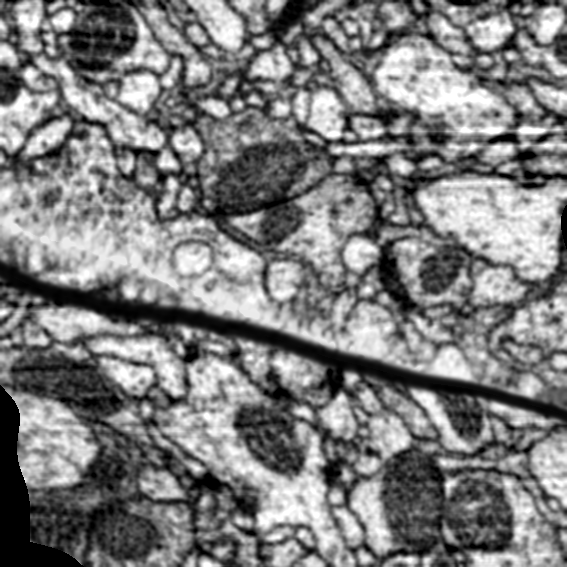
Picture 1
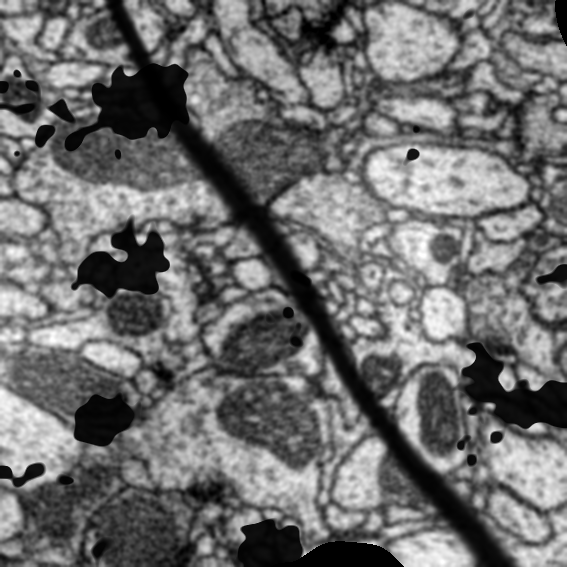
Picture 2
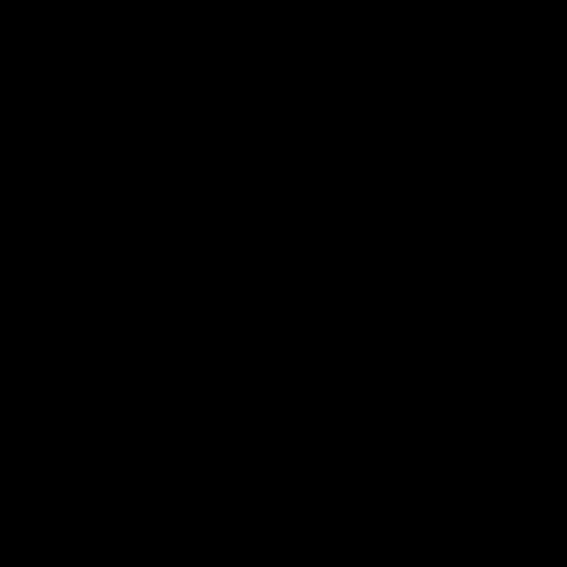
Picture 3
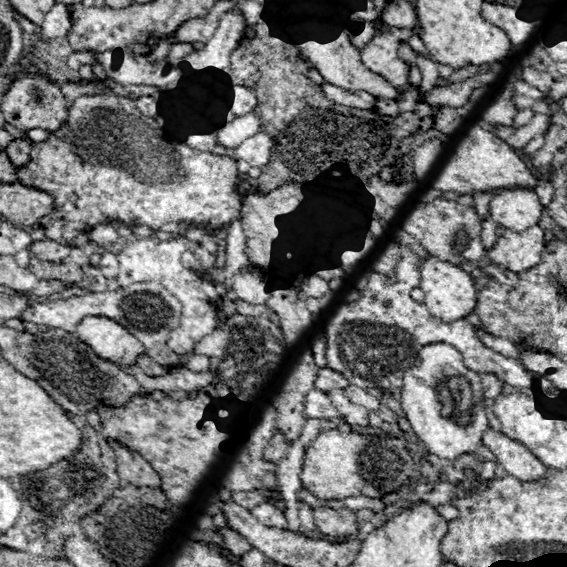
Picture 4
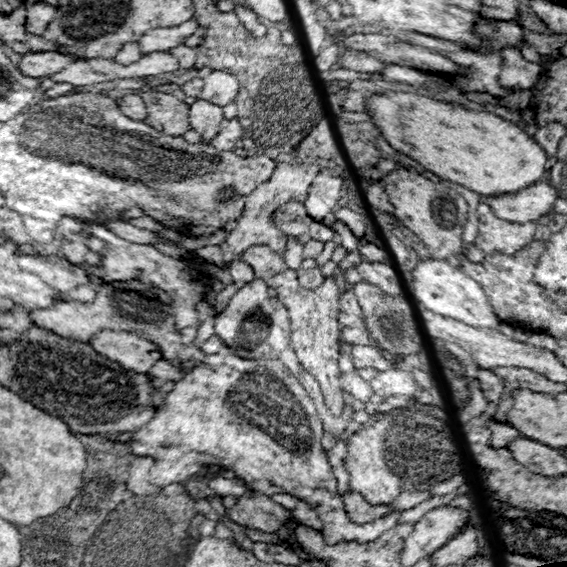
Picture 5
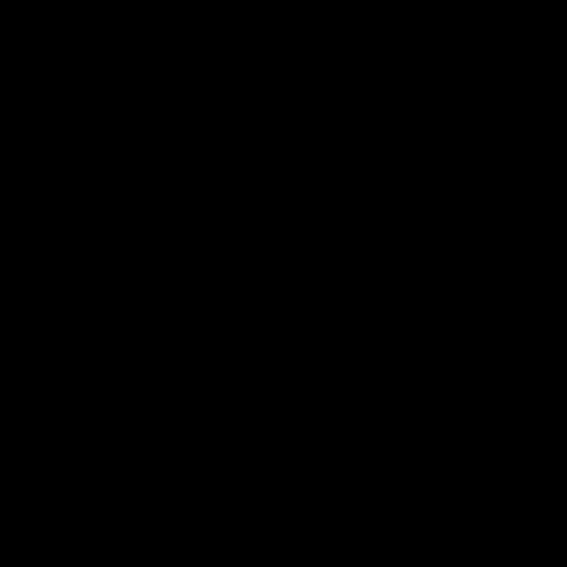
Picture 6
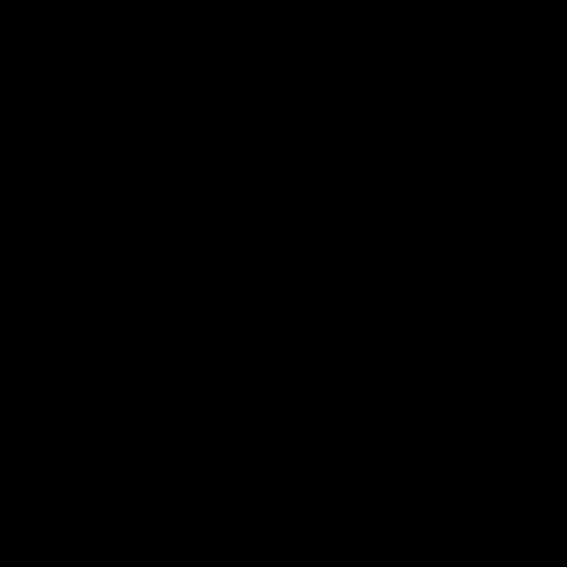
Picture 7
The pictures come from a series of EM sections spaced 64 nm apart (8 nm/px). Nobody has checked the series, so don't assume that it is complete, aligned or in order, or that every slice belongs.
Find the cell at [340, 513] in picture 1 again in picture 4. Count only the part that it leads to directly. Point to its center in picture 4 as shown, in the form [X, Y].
[340, 522]

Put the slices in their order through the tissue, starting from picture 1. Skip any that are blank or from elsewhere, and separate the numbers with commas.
1, 5, 2, 4

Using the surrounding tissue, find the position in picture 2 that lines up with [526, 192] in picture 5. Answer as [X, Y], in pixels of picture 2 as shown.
[522, 214]

